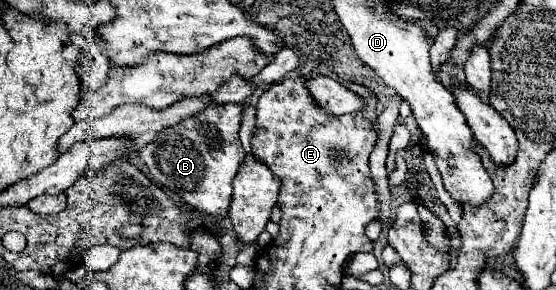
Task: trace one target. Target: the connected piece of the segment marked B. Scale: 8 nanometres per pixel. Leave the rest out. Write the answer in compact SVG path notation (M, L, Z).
M224 103L208 105L198 115L184 119L174 127L160 131L152 143L138 151L138 157L148 167L152 179L178 193L190 207L212 215L216 221L224 219L232 199L232 179L244 161L244 149L238 139L242 121L242 105Z

